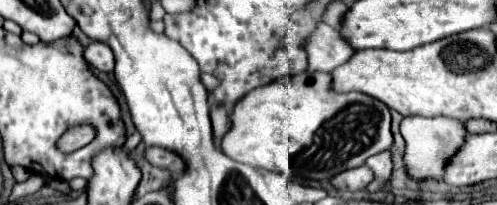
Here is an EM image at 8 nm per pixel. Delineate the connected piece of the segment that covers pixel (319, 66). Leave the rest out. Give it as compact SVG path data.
M328 24L316 26L316 32L304 40L304 50L308 54L308 70L316 72L332 72L354 52L348 42L342 40L338 30Z

